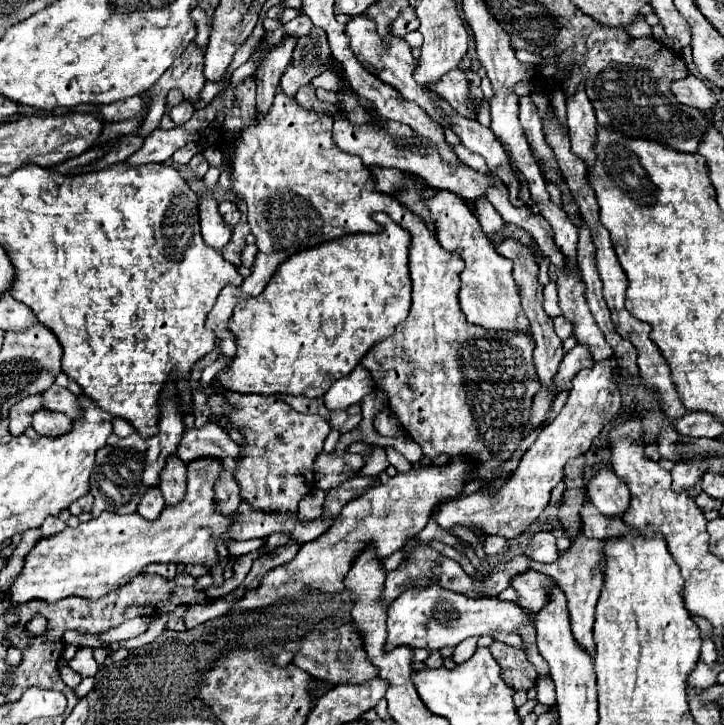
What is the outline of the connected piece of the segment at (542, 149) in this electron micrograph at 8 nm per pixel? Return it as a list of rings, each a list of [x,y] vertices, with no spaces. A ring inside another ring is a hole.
[[[521,96],[519,98],[519,122],[527,134],[529,146],[533,148],[535,156],[543,160],[547,166],[557,168],[557,160],[553,158],[553,150],[545,142],[545,134],[541,128],[541,118],[537,112],[537,106],[533,104],[531,96]]]

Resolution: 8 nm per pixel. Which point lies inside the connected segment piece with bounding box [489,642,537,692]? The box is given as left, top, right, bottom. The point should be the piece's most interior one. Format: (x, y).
(516, 670)

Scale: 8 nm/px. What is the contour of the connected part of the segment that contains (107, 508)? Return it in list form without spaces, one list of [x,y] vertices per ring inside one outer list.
[[[171,380],[161,394],[161,418],[159,418],[159,434],[153,438],[141,438],[139,434],[131,434],[121,438],[115,446],[103,446],[97,452],[97,460],[91,474],[91,488],[93,494],[93,510],[91,516],[97,518],[101,512],[115,512],[115,514],[133,514],[139,506],[143,494],[159,486],[159,472],[165,468],[169,456],[177,452],[177,446],[183,438],[183,418],[177,406],[177,390],[175,382]]]

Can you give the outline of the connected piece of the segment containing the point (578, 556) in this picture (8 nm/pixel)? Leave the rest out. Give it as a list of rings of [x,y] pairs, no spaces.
[[[583,534],[571,544],[569,550],[557,558],[553,564],[539,564],[539,562],[529,562],[531,570],[537,570],[541,574],[551,576],[561,590],[567,596],[567,606],[569,606],[569,616],[571,616],[571,632],[577,640],[577,644],[587,650],[591,656],[595,654],[595,642],[593,642],[593,622],[595,622],[595,602],[599,598],[601,586],[603,586],[603,574],[593,574],[595,566],[603,566],[603,552],[601,552],[601,542],[589,540]]]

